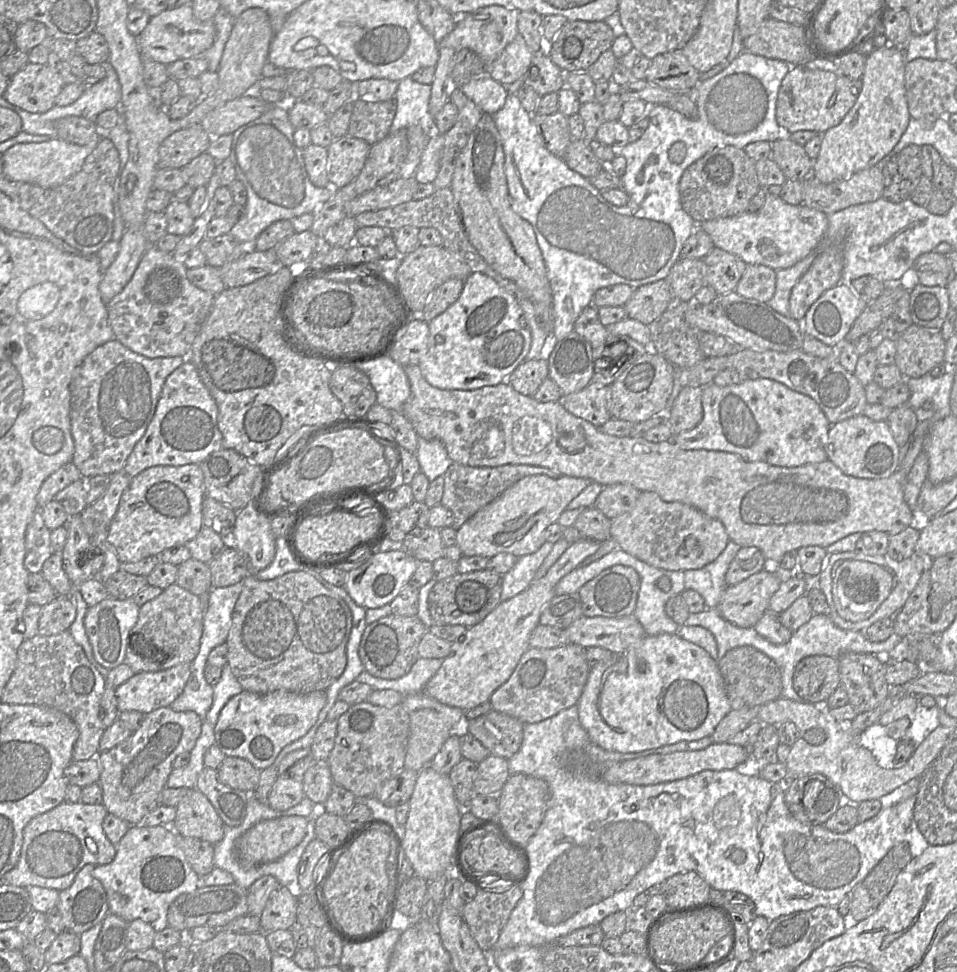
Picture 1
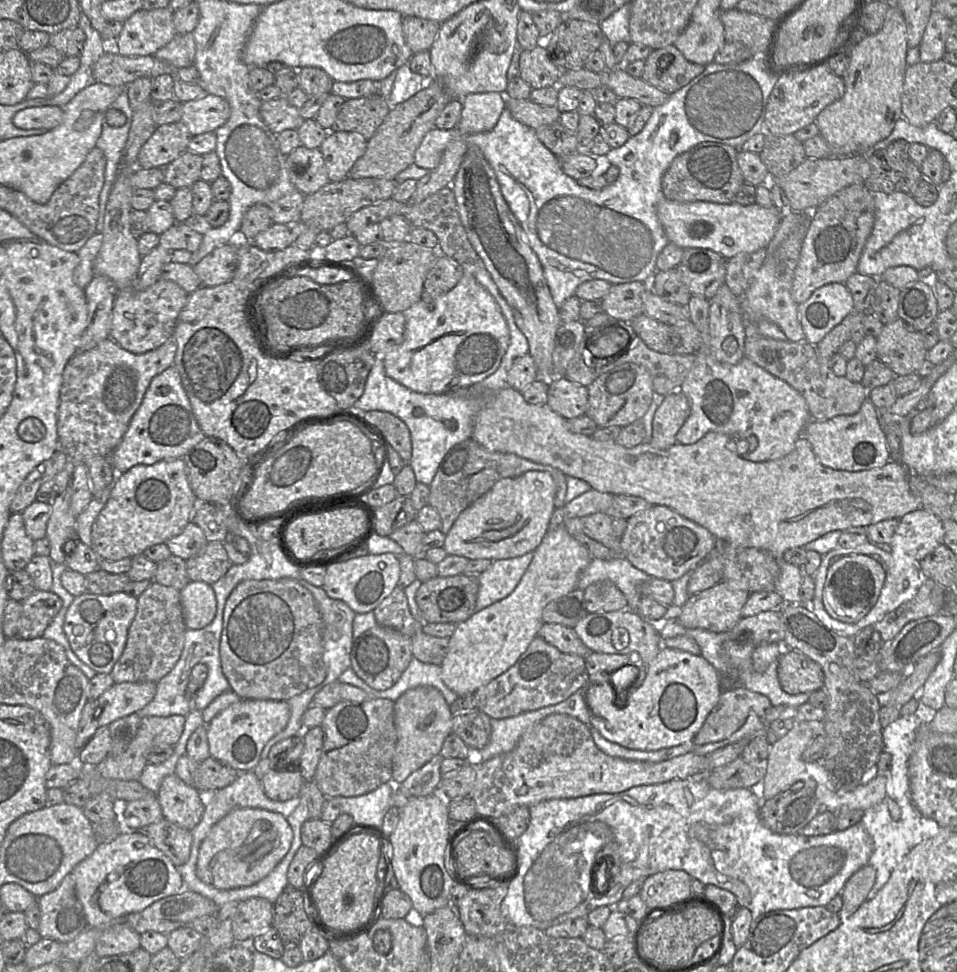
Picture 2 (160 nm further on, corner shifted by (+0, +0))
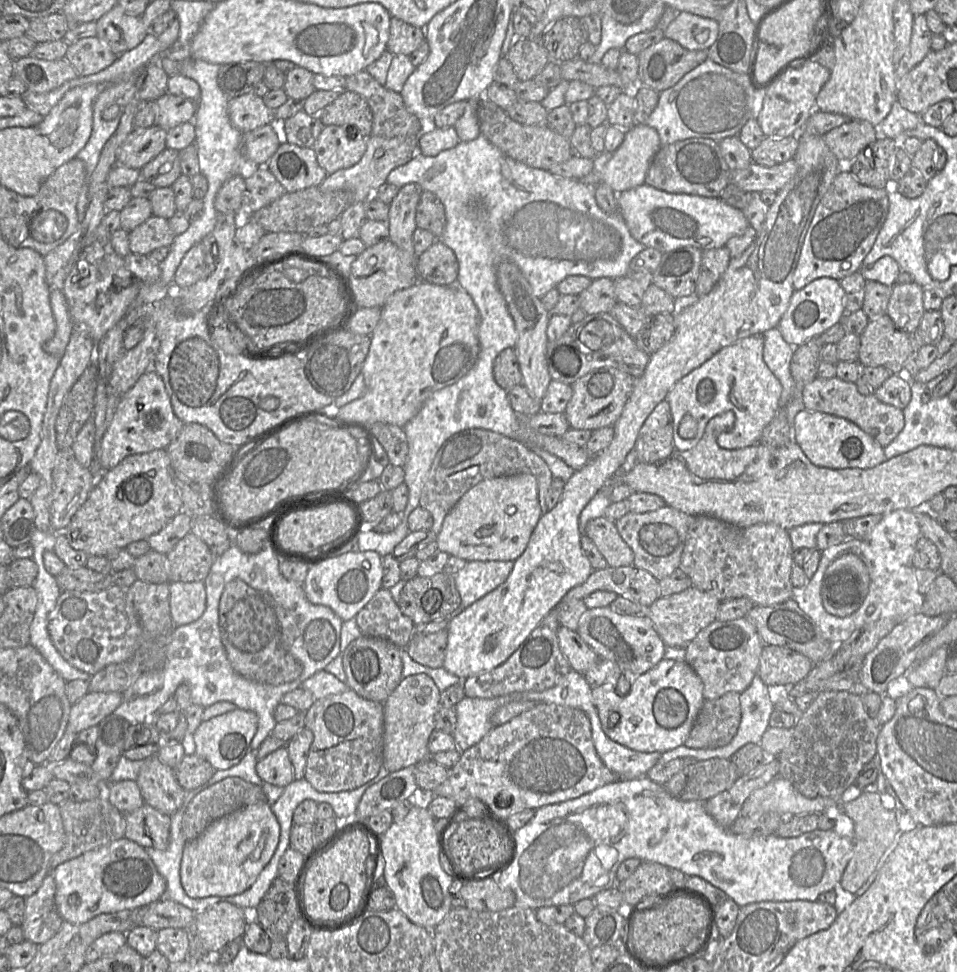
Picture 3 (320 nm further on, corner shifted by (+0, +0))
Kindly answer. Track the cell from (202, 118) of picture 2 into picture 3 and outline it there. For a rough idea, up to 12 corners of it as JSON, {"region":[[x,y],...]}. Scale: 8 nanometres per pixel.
{"region":[[165,93],[154,101],[155,125],[193,122],[198,103]]}

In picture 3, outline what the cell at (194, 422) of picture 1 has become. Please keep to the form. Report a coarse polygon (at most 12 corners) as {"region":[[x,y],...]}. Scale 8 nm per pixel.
{"region":[[148,370],[119,399],[101,442],[108,471],[166,449],[184,425]]}

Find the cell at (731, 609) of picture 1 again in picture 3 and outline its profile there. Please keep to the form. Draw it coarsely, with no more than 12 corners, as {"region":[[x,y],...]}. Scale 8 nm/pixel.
{"region":[[690,587],[646,608],[667,648],[683,649],[721,601]]}

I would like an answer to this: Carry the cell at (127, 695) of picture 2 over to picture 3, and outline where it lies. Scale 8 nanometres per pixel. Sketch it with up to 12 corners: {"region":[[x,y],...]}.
{"region":[[88,693],[73,704],[66,730],[97,726],[122,693]]}

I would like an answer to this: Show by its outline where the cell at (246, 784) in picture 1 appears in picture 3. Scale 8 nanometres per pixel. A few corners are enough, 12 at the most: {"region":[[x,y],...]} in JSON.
{"region":[[185,754],[173,771],[189,791],[216,770],[204,758]]}

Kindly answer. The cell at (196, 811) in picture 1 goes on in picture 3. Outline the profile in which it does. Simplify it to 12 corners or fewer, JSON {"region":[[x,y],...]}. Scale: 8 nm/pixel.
{"region":[[152,756],[136,784],[143,800],[172,816],[185,807],[174,771]]}

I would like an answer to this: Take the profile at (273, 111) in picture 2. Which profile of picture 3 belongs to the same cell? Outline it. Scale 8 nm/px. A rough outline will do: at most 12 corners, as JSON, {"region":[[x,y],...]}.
{"region":[[253,93],[229,99],[232,125],[243,133],[276,123]]}

